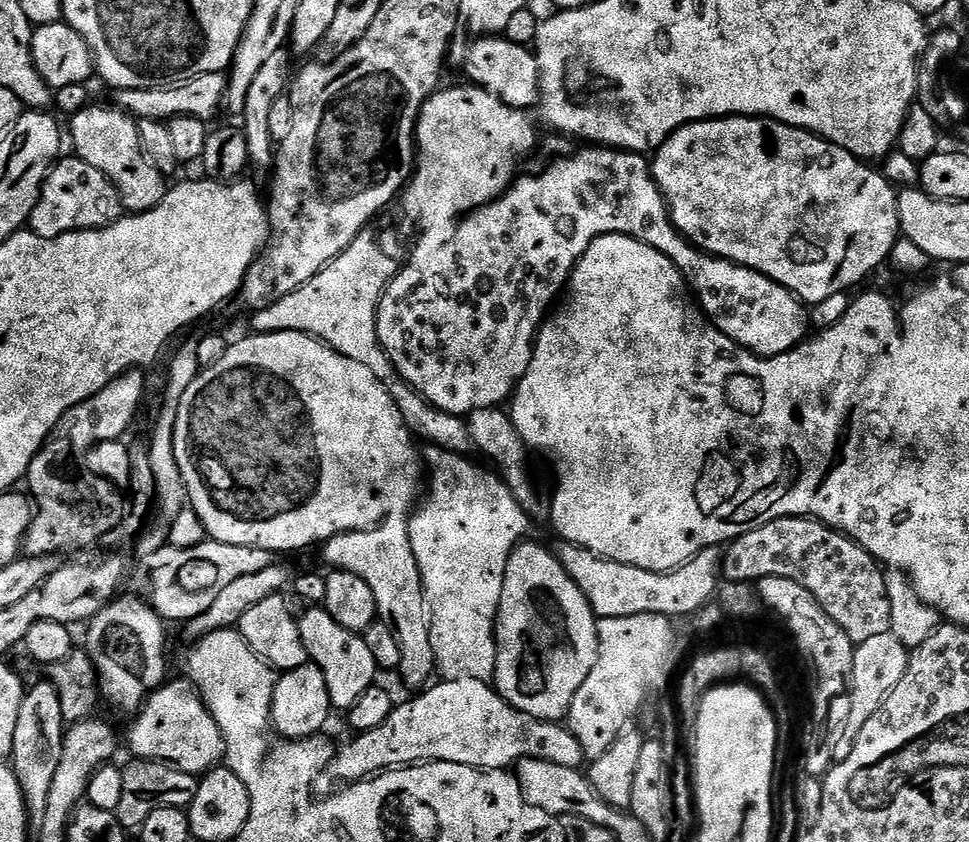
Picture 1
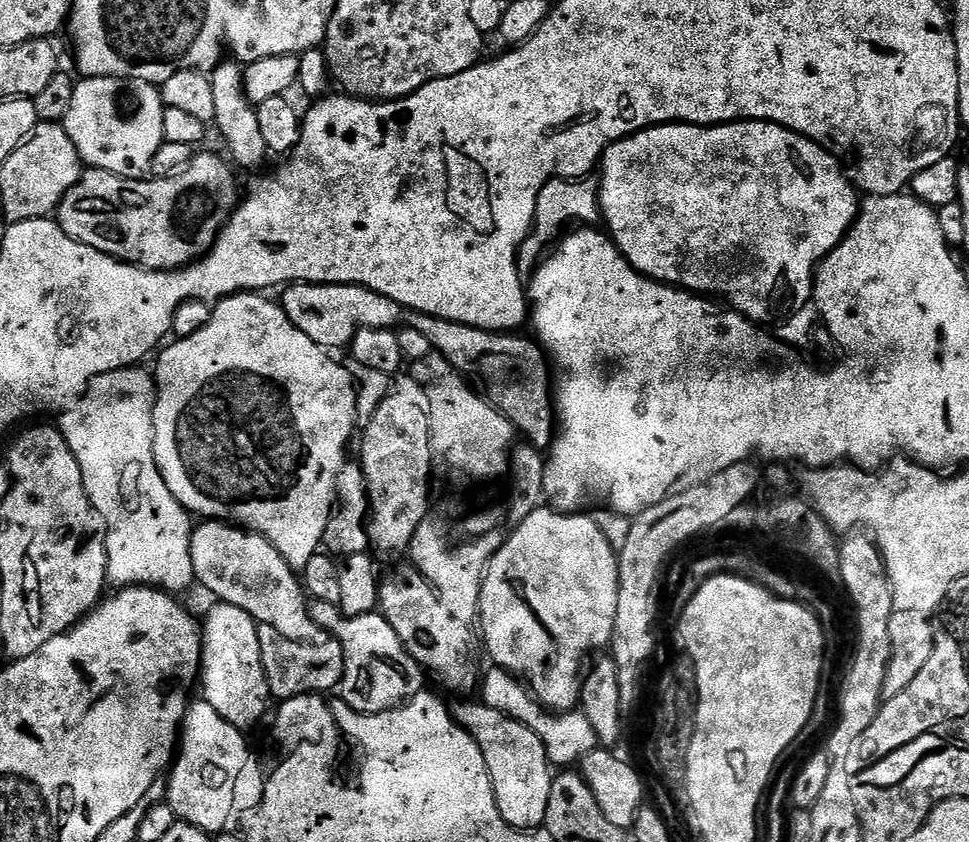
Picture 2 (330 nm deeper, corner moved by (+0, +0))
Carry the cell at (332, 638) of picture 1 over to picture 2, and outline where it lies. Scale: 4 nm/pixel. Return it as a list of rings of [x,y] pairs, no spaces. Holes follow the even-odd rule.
[[[218,520],[197,523],[192,530],[192,565],[198,584],[206,591],[213,592],[217,601],[246,610],[257,624],[274,626],[278,634],[291,640],[312,642],[317,639],[318,629],[308,613],[306,592],[297,573],[292,571],[288,561],[282,558],[280,551],[265,536],[249,534],[239,526]]]

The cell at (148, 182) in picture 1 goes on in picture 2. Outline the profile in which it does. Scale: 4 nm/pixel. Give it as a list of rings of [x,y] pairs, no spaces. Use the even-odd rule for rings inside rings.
[[[89,76],[77,83],[74,98],[70,98],[70,110],[62,123],[66,134],[70,134],[70,142],[74,142],[81,161],[88,168],[101,168],[115,176],[125,176],[127,180],[138,180],[151,173],[154,158],[165,143],[162,134],[164,109],[157,85],[117,76]]]

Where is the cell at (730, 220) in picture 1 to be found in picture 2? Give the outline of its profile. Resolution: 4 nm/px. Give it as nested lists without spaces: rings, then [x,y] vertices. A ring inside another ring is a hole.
[[[738,120],[731,124],[715,126],[677,122],[643,128],[641,132],[635,132],[624,140],[614,141],[605,150],[598,165],[599,172],[600,215],[603,223],[608,223],[607,231],[612,243],[626,257],[630,267],[636,269],[641,276],[658,280],[661,284],[679,286],[692,294],[725,296],[732,303],[729,305],[739,312],[745,321],[752,323],[753,320],[756,324],[770,323],[772,312],[780,316],[779,318],[787,318],[810,304],[814,296],[816,269],[820,261],[825,260],[844,241],[844,237],[856,222],[862,203],[856,185],[848,179],[848,173],[836,157],[810,138],[770,120]]]

